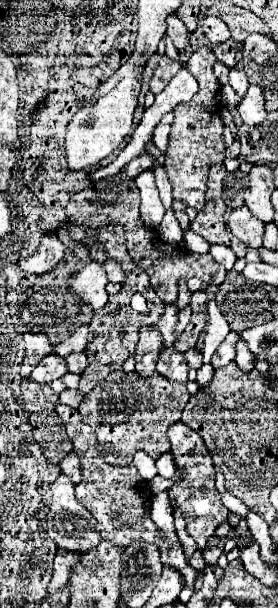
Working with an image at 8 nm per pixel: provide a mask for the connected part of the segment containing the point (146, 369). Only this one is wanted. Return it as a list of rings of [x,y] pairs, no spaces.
[[[143,326],[139,330],[139,342],[135,348],[135,370],[141,376],[151,376],[155,372],[157,356],[163,348],[163,336],[157,326]]]

